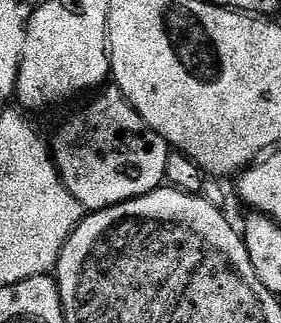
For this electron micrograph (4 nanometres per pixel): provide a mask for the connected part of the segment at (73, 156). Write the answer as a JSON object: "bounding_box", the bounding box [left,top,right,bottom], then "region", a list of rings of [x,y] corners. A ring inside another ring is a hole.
{"bounding_box":[52,87,172,213],"region":[[[107,87],[94,98],[87,108],[68,117],[59,126],[54,144],[52,140],[52,159],[62,184],[68,186],[72,198],[87,213],[135,200],[163,187],[172,151],[165,138],[148,127],[117,87]]]}

